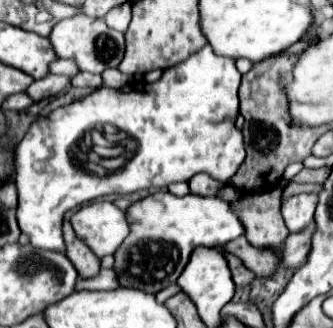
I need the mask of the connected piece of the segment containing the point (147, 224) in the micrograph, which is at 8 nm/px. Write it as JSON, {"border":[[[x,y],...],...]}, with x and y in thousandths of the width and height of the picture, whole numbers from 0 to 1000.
{"border":[[[474,582],[402,619],[378,655],[396,710],[342,777],[342,814],[360,826],[360,869],[456,893],[529,863],[589,753],[673,753],[673,741],[733,716],[733,686],[709,643],[661,601],[601,601],[577,588],[529,601],[511,582]]]}

